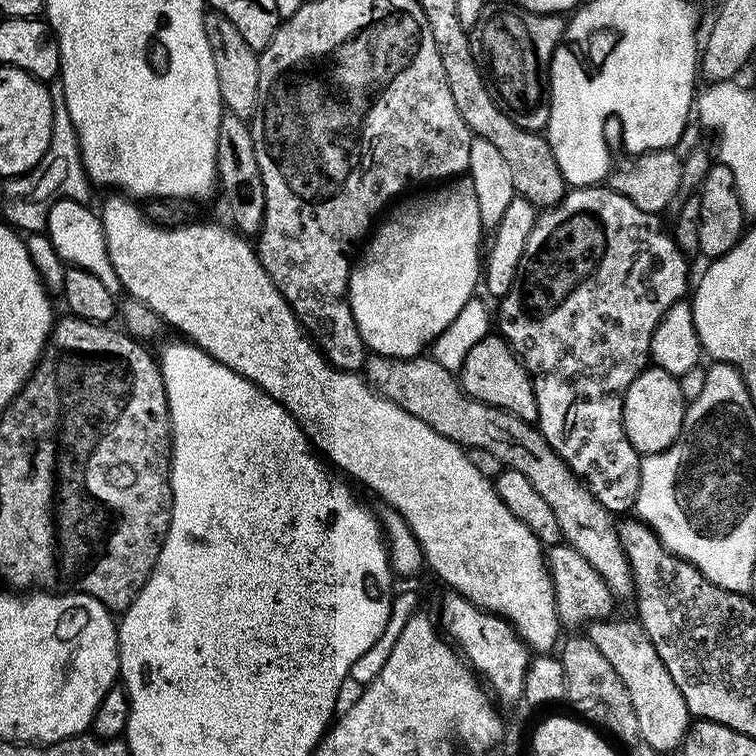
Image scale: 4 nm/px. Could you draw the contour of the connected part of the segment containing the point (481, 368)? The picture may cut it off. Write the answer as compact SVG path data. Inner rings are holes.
M489 334L473 346L470 354L466 354L466 362L462 362L458 373L460 387L470 398L478 402L486 402L495 408L506 410L528 424L536 424L540 419L538 402L536 401L536 385L533 377L524 369L515 348L499 334Z

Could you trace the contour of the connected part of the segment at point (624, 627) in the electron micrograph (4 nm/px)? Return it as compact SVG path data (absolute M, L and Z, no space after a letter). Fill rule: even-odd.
M639 619L594 620L587 625L586 635L598 651L614 666L618 678L622 678L622 686L626 686L626 694L630 694L630 702L634 706L634 714L638 717L640 740L648 748L656 752L672 752L681 747L688 733L690 717L686 698L682 698L682 690L674 686L674 678L670 678L670 670L658 658L658 650L654 650L654 642L640 625Z

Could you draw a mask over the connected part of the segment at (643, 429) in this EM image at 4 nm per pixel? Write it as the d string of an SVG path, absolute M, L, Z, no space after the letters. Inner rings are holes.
M655 366L645 368L634 382L630 382L630 390L626 390L624 399L624 429L626 438L630 438L630 446L644 456L669 448L680 436L685 407L677 377Z

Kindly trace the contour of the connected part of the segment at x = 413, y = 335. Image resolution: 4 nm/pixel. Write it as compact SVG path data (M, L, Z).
M453 178L437 188L440 189L429 196L416 196L413 200L400 202L405 204L397 203L383 217L384 225L382 220L379 227L367 237L363 245L364 253L362 248L352 265L348 279L348 304L352 307L354 322L362 334L365 349L377 356L421 355L432 341L440 337L442 330L446 330L446 326L458 318L458 310L462 310L462 306L473 299L475 292L472 291L476 284L478 288L481 283L482 225L474 186L467 178Z

